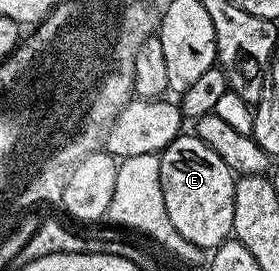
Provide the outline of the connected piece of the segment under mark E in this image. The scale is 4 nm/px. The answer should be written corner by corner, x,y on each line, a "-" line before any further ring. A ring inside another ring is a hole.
182,133
178,135
171,145
160,152
161,164
161,188
163,189
163,205
167,205
167,217
171,217
171,225
175,225
177,232
185,238
188,243
195,245
198,249
212,249
224,243
233,235
233,218
235,217
235,172
233,172
203,141
193,133

